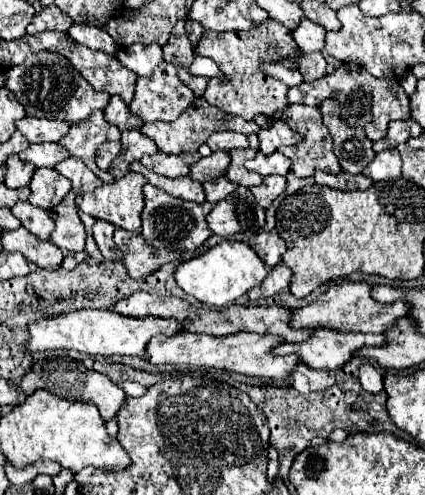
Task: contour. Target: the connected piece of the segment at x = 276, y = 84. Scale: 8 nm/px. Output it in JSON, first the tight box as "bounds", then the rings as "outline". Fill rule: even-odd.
{"bounds":[196,21,326,121],"outline":[[[264,21],[260,27],[256,27],[254,31],[248,33],[214,33],[214,31],[206,31],[204,37],[200,39],[196,53],[210,57],[218,63],[218,67],[224,71],[224,75],[228,77],[228,81],[218,81],[218,79],[210,79],[204,99],[230,115],[238,115],[246,121],[254,119],[256,115],[272,115],[276,109],[284,109],[288,105],[286,99],[286,91],[288,87],[280,81],[276,81],[274,77],[264,75],[258,65],[262,61],[278,61],[278,59],[289,59],[298,63],[299,71],[305,82],[313,82],[322,75],[326,75],[326,59],[322,57],[320,52],[302,53],[298,55],[300,49],[296,47],[290,31],[286,27],[282,27],[278,21]]]}

